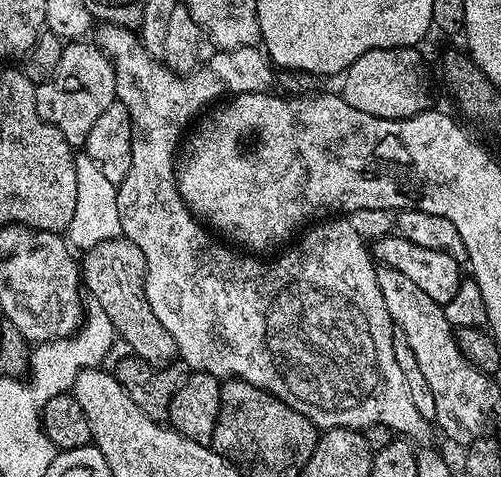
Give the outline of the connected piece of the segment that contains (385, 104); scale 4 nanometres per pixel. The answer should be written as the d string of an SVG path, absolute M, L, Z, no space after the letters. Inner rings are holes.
M415 47L367 50L343 73L344 101L361 113L387 120L408 119L428 110L432 106L429 81L418 51Z

